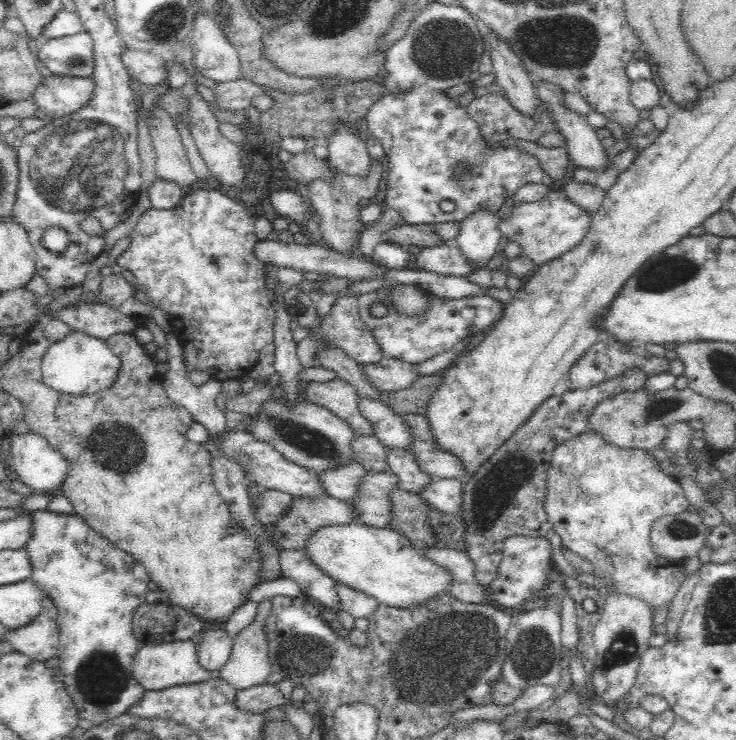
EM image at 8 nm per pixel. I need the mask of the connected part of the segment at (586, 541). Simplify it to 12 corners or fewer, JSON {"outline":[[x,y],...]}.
{"outline":[[587,430],[554,448],[544,510],[619,592],[669,610],[648,538],[687,510],[652,450]]}

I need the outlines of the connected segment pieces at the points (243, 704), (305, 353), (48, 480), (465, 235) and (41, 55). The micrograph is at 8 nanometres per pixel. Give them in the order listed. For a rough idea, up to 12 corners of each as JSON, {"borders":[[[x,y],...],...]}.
{"borders":[[[266,680],[237,690],[235,703],[246,712],[284,709],[290,700]],[[355,295],[336,300],[296,345],[302,368],[323,366],[324,351],[359,364],[383,349],[360,318]],[[10,431],[17,478],[50,496],[70,465],[46,439]],[[476,211],[454,241],[469,272],[489,268],[500,242],[498,216]],[[89,32],[48,39],[35,56],[53,74],[91,78]]]}

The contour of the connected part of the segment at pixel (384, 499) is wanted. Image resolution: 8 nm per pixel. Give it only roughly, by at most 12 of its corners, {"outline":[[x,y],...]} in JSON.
{"outline":[[366,471],[348,508],[360,523],[389,527],[388,492],[398,477]]}

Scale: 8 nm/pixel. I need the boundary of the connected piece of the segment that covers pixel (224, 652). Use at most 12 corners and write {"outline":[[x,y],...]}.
{"outline":[[202,630],[194,641],[201,668],[220,670],[230,659],[233,637]]}

